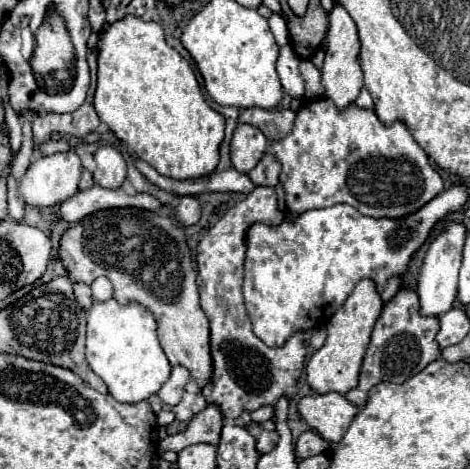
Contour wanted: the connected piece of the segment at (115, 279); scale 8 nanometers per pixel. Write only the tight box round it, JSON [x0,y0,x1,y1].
[59,209,213,387]

